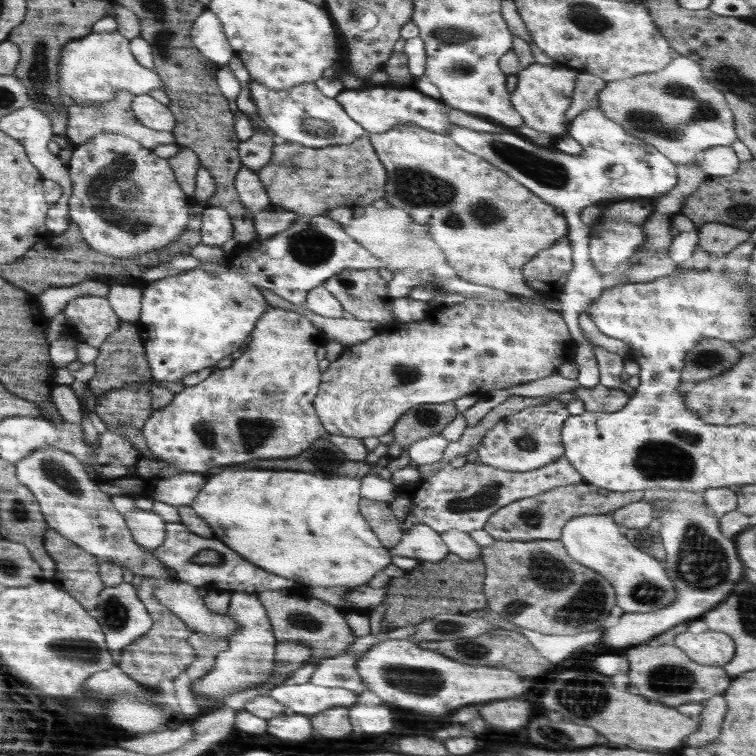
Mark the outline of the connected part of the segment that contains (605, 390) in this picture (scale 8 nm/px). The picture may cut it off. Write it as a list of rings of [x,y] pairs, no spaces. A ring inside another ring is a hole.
[[[598,386],[594,388],[576,387],[572,390],[576,398],[583,400],[585,410],[590,412],[613,413],[627,404],[631,397],[624,389]]]

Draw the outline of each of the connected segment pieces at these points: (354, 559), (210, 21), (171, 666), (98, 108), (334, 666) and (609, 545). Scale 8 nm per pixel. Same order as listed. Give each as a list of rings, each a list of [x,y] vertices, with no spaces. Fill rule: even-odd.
[[[244,470],[207,476],[206,486],[190,507],[213,530],[214,537],[252,564],[301,586],[362,586],[392,564],[393,554],[378,540],[360,514],[362,478],[316,476],[306,472]]]
[[[206,8],[193,22],[192,41],[194,46],[210,60],[219,65],[227,65],[234,56],[222,28],[222,21],[214,11]]]
[[[150,577],[142,579],[140,586],[138,586],[137,595],[152,617],[153,625],[136,642],[124,646],[124,650],[121,651],[122,662],[118,666],[135,682],[156,690],[156,688],[163,688],[164,683],[170,682],[171,684],[180,673],[184,672],[185,668],[194,661],[195,652],[190,643],[187,642],[188,637],[193,633],[192,629],[188,629],[188,625],[174,615],[166,605],[156,601],[154,590],[156,590],[154,579],[150,579]]]
[[[120,89],[120,91],[114,93],[112,99],[104,103],[98,103],[98,105],[78,105],[78,103],[70,102],[67,109],[68,114],[70,114],[70,124],[67,126],[66,136],[76,146],[102,132],[123,134],[124,136],[137,140],[144,148],[151,150],[160,144],[174,142],[175,138],[172,132],[152,130],[146,126],[142,126],[140,121],[135,120],[132,104],[130,103],[132,97],[132,94],[128,90]]]
[[[360,653],[325,658],[317,664],[316,671],[309,682],[316,686],[344,688],[359,696],[365,690],[369,690],[365,681],[357,675],[359,661]]]
[[[610,514],[572,518],[564,524],[559,539],[578,564],[606,578],[614,589],[616,606],[624,612],[656,612],[676,600],[676,588],[664,571],[664,563],[632,545],[624,536],[624,529],[614,522]]]

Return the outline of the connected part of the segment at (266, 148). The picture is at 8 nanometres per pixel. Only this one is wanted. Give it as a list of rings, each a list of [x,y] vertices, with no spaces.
[[[262,121],[260,129],[254,130],[247,139],[240,141],[238,154],[241,165],[258,172],[272,158],[274,147],[274,133]]]

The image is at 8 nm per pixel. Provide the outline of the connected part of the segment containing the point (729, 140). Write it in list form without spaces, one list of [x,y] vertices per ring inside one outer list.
[[[680,55],[673,58],[660,72],[639,74],[630,78],[607,81],[604,90],[598,93],[598,110],[606,118],[620,124],[626,132],[636,136],[640,141],[654,146],[676,164],[694,164],[700,153],[712,146],[732,146],[738,135],[735,129],[735,120],[724,94],[704,78],[700,72],[702,68],[688,57]]]

